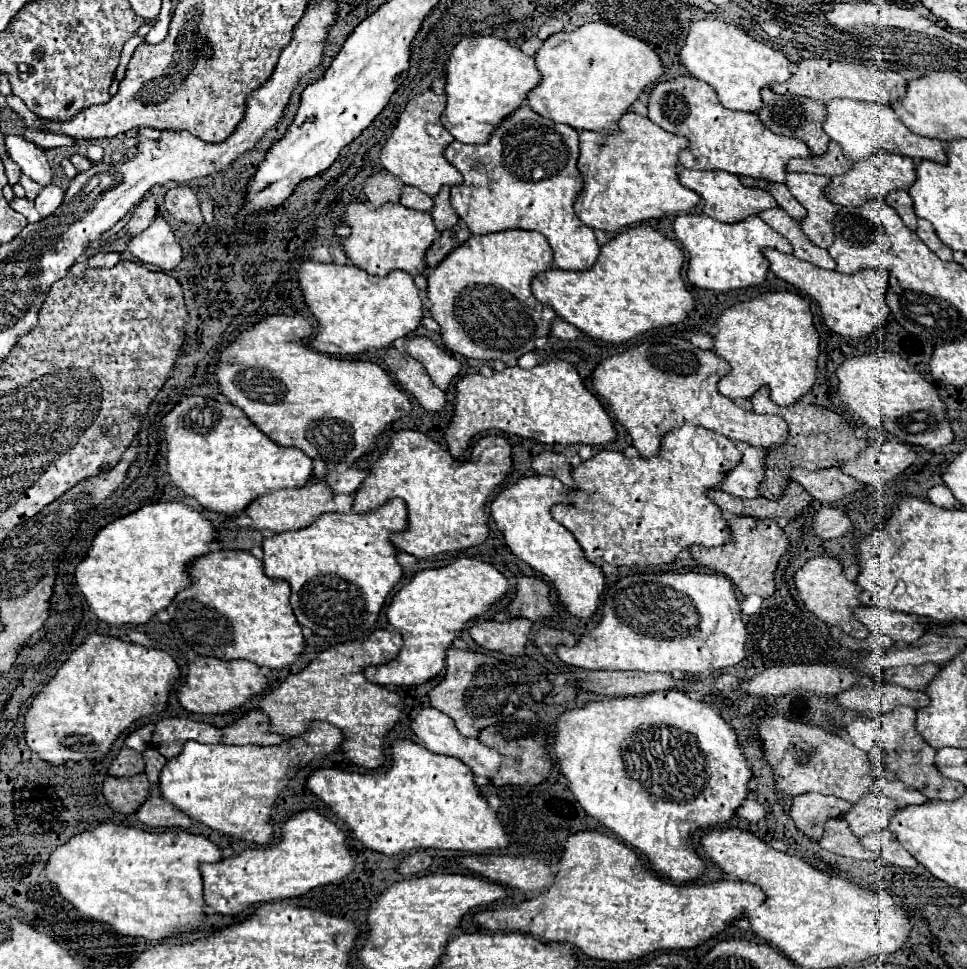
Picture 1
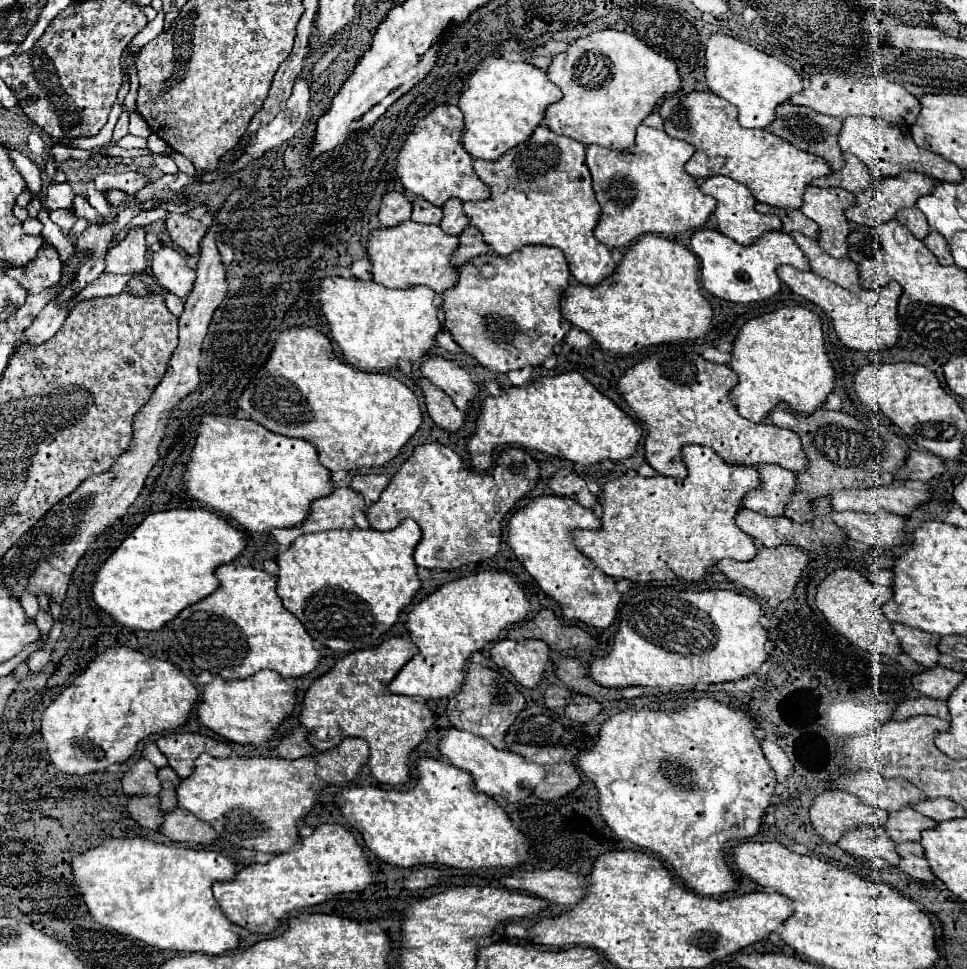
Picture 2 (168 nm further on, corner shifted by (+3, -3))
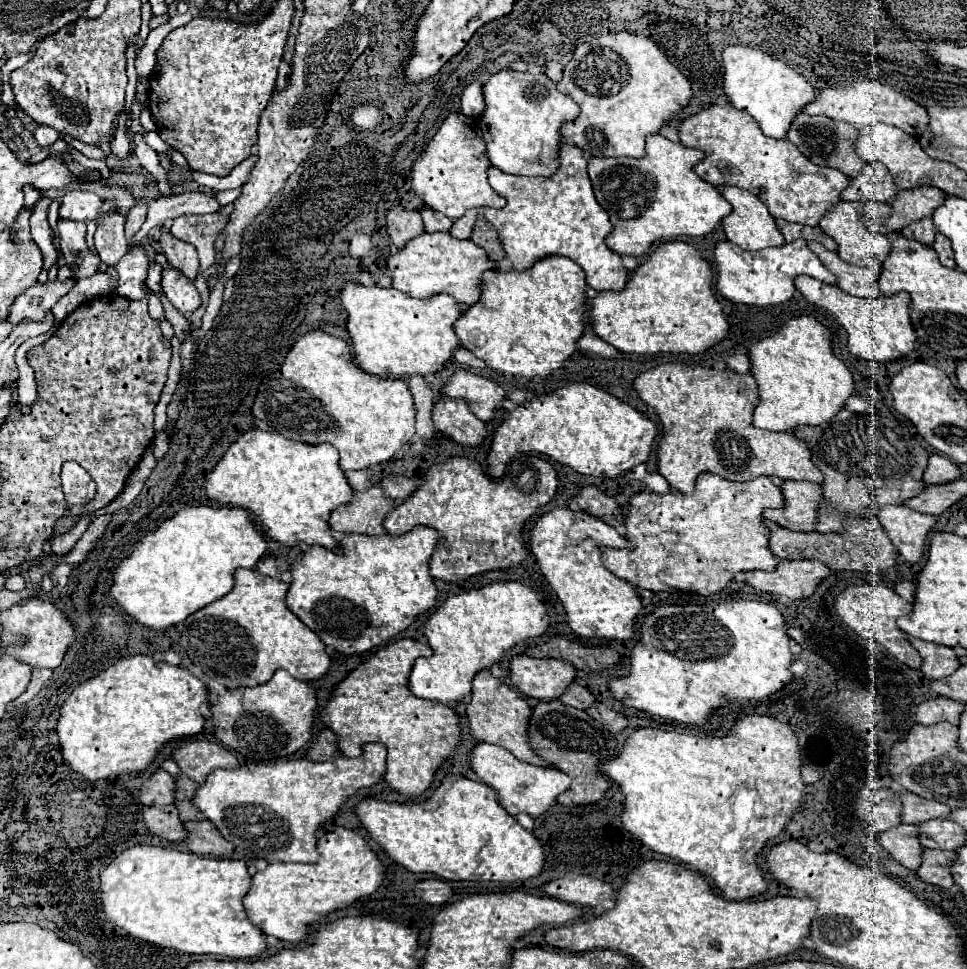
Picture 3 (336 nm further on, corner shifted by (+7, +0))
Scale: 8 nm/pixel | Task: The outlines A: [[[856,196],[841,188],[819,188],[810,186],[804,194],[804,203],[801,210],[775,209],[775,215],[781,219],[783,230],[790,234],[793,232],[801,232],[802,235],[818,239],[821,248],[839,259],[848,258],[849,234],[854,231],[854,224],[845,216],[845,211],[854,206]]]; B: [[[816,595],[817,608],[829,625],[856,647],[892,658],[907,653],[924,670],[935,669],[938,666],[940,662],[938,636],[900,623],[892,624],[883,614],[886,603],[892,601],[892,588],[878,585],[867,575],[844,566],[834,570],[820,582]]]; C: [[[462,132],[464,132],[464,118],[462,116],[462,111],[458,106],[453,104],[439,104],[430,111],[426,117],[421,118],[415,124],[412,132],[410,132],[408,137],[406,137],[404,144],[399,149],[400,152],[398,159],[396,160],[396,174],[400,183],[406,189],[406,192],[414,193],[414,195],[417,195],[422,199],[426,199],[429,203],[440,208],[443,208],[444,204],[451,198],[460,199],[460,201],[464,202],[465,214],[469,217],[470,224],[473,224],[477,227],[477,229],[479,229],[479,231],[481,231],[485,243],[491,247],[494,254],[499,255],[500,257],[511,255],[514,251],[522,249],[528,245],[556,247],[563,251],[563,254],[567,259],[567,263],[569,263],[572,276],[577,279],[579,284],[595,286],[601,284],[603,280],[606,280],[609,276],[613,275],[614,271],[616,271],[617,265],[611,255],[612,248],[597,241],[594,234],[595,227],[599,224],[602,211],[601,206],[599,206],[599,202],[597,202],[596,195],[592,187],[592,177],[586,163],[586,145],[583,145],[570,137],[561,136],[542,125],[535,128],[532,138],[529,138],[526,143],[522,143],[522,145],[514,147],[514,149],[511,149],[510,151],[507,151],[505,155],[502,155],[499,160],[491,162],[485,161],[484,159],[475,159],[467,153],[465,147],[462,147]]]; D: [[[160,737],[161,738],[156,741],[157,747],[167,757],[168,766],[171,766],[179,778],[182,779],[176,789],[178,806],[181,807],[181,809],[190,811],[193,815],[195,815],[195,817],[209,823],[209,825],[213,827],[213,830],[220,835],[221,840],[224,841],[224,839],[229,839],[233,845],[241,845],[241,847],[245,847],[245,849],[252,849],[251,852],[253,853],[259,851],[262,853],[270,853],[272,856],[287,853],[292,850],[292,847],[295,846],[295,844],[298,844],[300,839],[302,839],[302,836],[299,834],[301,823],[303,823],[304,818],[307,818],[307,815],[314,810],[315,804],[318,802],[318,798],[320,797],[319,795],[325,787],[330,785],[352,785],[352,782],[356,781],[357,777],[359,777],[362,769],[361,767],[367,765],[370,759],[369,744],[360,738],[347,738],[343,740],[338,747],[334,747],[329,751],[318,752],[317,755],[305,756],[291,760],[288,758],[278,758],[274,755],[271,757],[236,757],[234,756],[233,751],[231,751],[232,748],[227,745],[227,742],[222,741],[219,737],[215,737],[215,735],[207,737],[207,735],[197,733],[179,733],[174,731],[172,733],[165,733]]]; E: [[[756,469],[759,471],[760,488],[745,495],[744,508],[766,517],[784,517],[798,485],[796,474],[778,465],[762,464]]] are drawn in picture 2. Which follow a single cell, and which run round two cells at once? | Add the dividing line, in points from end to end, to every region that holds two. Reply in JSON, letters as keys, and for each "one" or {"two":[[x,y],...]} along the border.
{"A":{"two":[[799,210],[819,228],[818,238]]},"B":{"two":[[892,624],[892,631],[904,652]]},"C":{"two":[[473,158],[471,161],[473,170],[488,187],[490,195],[486,199],[464,202]]},"D":{"two":[[233,756],[219,758],[202,753],[195,760],[192,772],[182,780]]},"E":"one"}

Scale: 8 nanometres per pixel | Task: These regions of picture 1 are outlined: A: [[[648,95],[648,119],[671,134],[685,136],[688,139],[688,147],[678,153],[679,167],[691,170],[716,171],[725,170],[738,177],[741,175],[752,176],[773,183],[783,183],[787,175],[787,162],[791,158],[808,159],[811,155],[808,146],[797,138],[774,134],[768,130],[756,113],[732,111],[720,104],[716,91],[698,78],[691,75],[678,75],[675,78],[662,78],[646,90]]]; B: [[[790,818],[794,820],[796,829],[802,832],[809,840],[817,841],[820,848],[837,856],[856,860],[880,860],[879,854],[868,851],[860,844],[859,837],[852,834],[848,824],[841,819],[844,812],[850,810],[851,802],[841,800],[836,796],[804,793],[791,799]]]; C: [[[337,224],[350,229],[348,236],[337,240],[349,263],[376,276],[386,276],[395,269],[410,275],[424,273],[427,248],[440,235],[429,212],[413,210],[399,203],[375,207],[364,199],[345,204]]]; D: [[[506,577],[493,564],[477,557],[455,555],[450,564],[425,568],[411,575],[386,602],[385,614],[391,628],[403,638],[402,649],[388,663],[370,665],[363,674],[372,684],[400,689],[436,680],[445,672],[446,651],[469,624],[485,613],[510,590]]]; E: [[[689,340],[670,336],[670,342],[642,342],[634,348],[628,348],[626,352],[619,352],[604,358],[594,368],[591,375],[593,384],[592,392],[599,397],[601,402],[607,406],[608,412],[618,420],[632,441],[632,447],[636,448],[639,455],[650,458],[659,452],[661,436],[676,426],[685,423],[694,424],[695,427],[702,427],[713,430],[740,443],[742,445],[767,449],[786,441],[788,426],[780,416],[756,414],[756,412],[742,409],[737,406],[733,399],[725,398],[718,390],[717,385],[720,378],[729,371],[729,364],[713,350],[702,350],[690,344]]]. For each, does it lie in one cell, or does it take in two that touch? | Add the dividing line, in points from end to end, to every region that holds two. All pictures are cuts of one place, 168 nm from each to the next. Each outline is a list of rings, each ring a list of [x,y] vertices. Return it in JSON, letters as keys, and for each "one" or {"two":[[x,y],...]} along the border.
{"A":"one","B":{"two":[[840,817],[831,817],[823,824],[822,834],[817,841]]},"C":"one","D":"one","E":"one"}

